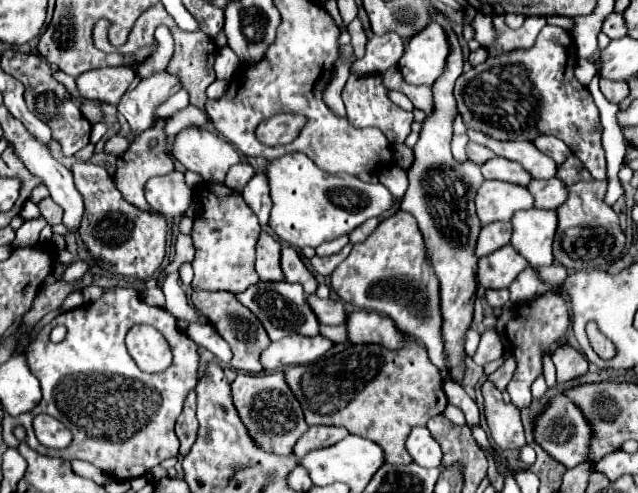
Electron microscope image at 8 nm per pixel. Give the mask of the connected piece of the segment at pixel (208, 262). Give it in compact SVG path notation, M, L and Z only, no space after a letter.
M203 183L197 187L197 203L199 213L193 221L193 289L217 289L241 293L251 285L259 283L259 275L255 271L255 245L261 233L255 213L247 209L239 191L229 189L221 183Z

